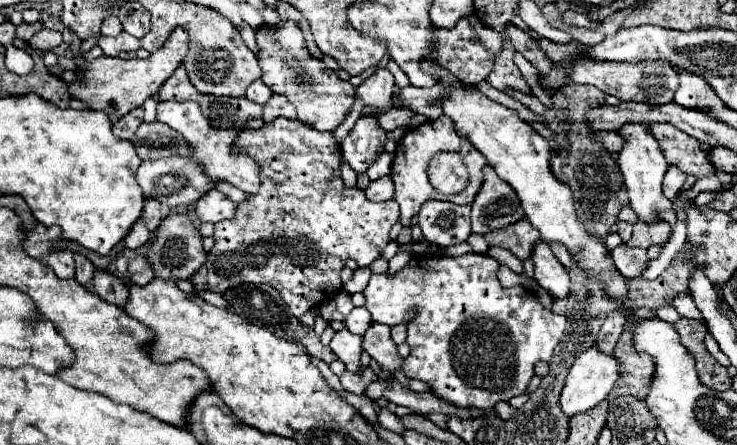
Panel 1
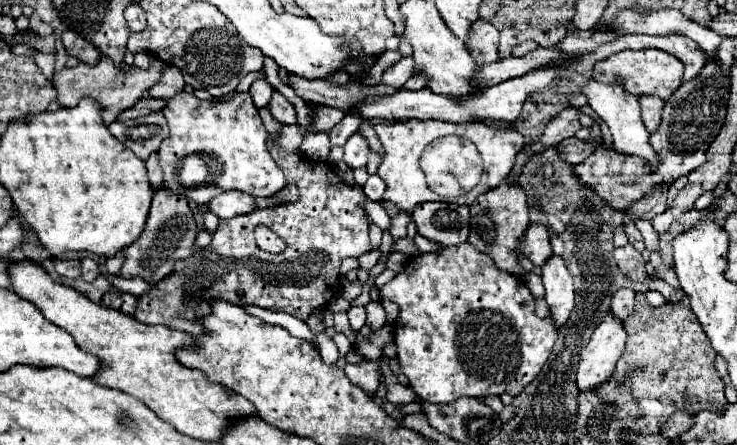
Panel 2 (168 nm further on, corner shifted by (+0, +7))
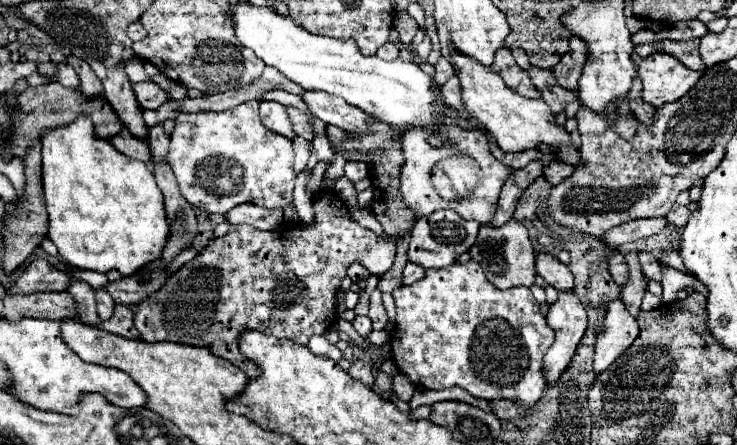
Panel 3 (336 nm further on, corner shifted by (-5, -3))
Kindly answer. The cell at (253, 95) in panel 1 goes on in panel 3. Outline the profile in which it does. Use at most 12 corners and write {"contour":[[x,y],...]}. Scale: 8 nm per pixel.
{"contour":[[260,100],[260,118],[266,128],[286,138],[296,132],[288,124],[286,108]]}

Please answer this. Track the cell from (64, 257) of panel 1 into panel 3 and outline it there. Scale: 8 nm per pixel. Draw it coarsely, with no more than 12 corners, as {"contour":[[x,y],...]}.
{"contour":[[72,278],[68,292],[80,308],[78,320],[98,324],[94,290]]}

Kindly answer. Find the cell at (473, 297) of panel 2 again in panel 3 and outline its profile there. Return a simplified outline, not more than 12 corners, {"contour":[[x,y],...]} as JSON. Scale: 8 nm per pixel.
{"contour":[[480,264],[400,286],[412,384],[530,408],[554,332]]}

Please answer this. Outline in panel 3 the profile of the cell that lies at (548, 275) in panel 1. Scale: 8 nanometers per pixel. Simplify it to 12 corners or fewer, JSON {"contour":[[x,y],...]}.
{"contour":[[560,292],[546,320],[556,338],[546,352],[546,380],[556,382],[586,332],[576,292]]}

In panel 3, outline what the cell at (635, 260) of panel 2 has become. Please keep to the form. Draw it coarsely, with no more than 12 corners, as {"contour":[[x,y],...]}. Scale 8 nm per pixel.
{"contour":[[618,252],[610,260],[614,282],[624,286],[630,270],[624,254]]}

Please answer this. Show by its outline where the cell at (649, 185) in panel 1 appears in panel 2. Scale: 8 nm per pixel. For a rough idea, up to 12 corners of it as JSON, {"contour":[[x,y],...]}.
{"contour":[[615,84],[581,86],[589,108],[609,126],[615,150],[653,168],[657,154],[637,96]]}

